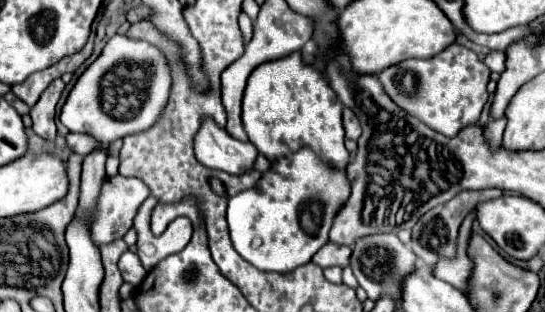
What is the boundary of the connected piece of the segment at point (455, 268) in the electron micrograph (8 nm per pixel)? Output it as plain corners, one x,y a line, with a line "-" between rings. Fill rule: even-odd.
471,212
461,228
459,228
459,236
457,236
457,250
453,258
439,258
431,272
435,278
445,280
449,284
453,284
455,288
459,288
465,296
469,296
467,292
467,282
471,278
471,270
473,270
473,262
467,254
467,244
469,244
469,236
471,236
471,222
475,220
475,212

